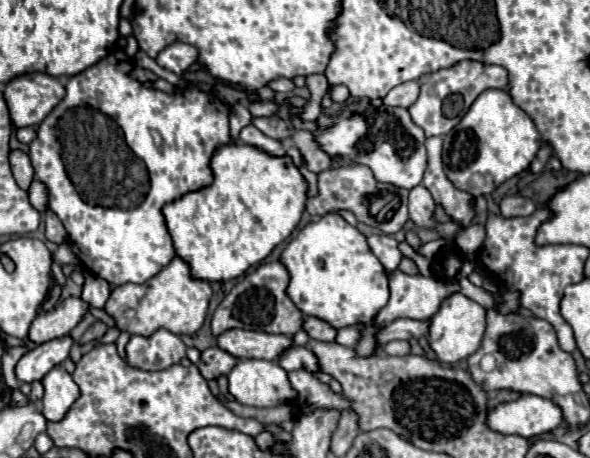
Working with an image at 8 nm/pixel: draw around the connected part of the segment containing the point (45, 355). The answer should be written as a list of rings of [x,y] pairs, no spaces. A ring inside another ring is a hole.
[[[70,336],[56,338],[56,340],[50,340],[50,342],[44,342],[44,344],[36,346],[34,350],[26,352],[18,360],[16,378],[20,382],[42,380],[54,366],[60,366],[68,358],[70,346],[72,346]]]

